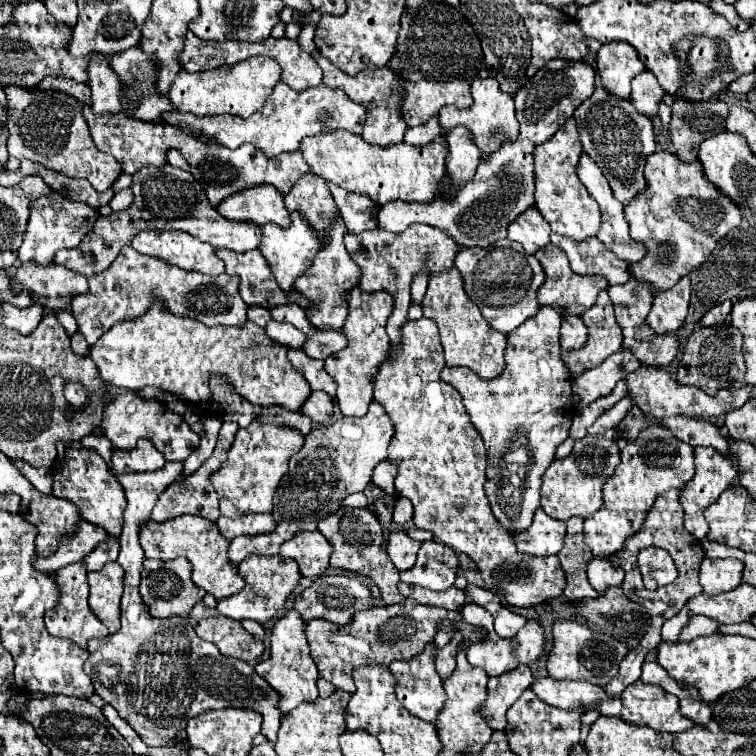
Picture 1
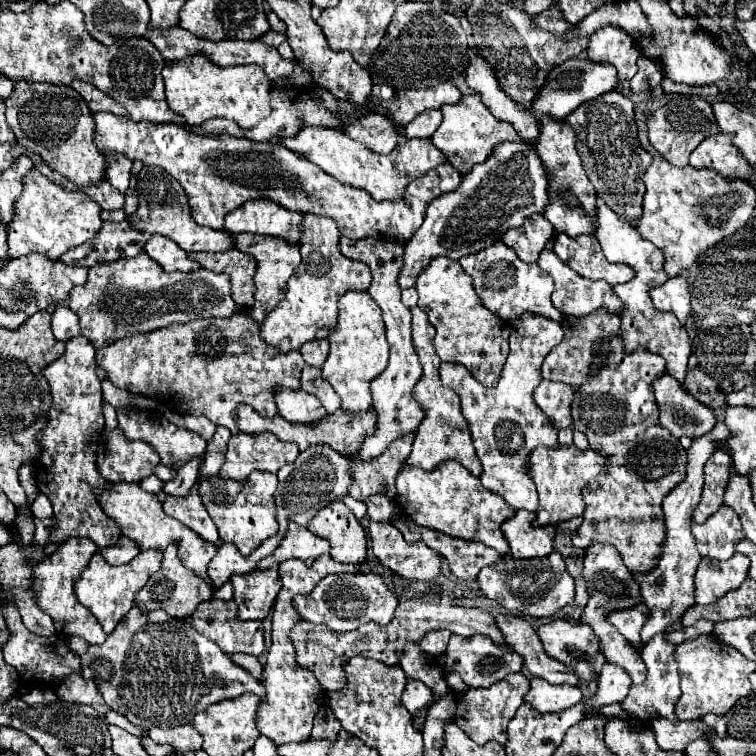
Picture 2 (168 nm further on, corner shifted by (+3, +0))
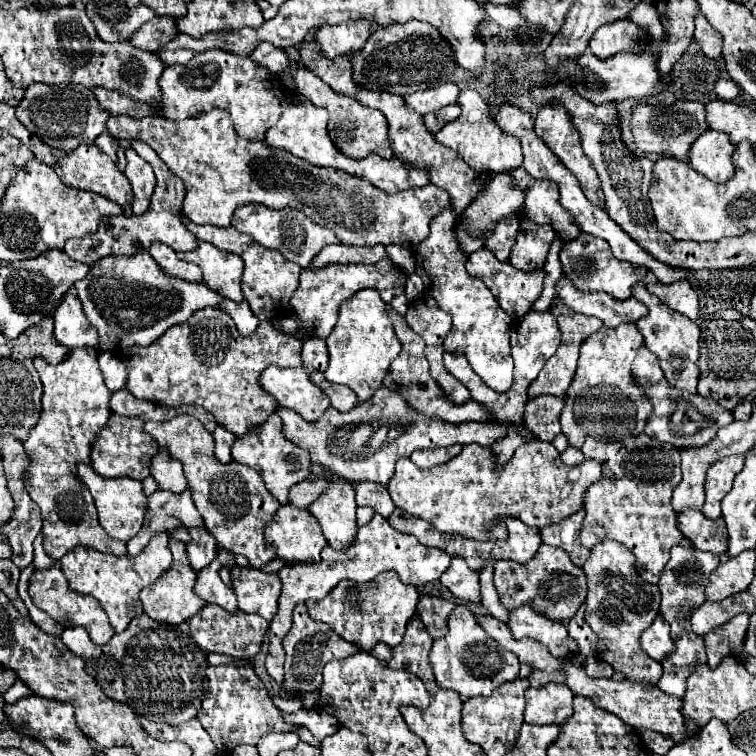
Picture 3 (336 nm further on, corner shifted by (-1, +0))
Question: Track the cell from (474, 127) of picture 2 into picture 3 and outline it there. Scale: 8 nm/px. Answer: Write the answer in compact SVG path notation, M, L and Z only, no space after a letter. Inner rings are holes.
M469 88L461 90L457 104L461 106L461 116L457 120L445 124L439 130L439 134L435 134L435 140L441 142L443 146L449 146L451 150L455 150L473 170L479 170L479 172L493 174L493 172L507 172L507 170L519 168L523 162L521 144L513 134L501 130L495 124L495 120L491 118L491 114L487 110L489 104L475 90L469 90Z

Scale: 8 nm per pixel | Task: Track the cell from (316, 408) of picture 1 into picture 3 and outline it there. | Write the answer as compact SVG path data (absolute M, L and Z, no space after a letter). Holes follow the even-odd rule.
M271 366L263 370L259 384L279 406L295 410L307 422L315 422L329 408L329 398L309 380L305 368L295 370Z

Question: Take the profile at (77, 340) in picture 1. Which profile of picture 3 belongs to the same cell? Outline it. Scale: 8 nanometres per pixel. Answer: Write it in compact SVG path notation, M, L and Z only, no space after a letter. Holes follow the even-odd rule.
M91 346L69 350L67 358L55 366L43 362L43 358L35 358L35 368L43 382L43 408L37 426L23 442L23 448L31 456L27 484L31 484L31 498L41 508L43 548L53 560L61 560L77 546L125 556L125 542L113 540L103 530L97 520L95 502L87 486L77 478L79 464L91 466L93 442L111 416L111 392L97 366L97 350Z

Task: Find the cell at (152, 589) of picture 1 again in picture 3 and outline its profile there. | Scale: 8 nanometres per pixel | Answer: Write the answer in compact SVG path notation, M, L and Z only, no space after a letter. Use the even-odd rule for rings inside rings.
M171 538L169 540L169 548L173 552L171 568L163 576L159 576L157 582L153 582L151 586L147 586L141 592L141 604L143 604L143 612L149 618L153 618L153 620L169 622L169 624L183 624L187 618L197 614L205 606L205 602L199 596L195 596L195 592L193 592L193 586L195 586L195 580L197 580L197 572L187 562L185 544L175 540L175 538Z

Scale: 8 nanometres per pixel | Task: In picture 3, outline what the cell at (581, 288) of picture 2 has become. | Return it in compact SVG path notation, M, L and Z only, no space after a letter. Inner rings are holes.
M563 274L555 284L555 296L579 314L601 318L607 328L615 328L623 322L637 322L647 314L647 306L635 298L615 300L607 292L581 292L571 284L567 274Z

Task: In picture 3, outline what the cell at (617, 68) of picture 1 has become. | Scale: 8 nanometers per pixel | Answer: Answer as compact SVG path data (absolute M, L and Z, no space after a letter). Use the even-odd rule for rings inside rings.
M629 20L605 24L589 40L589 48L601 60L623 50L643 52L645 46L647 46L647 36Z

